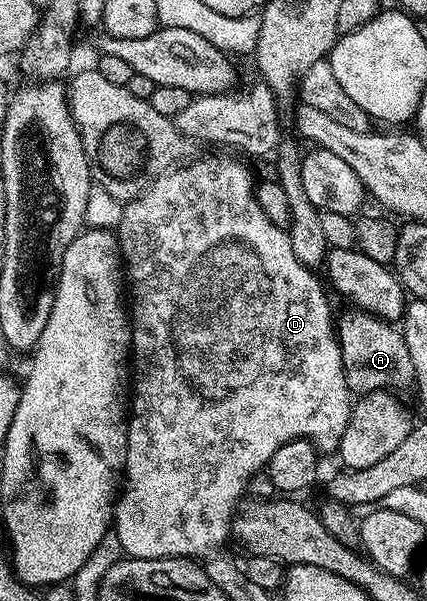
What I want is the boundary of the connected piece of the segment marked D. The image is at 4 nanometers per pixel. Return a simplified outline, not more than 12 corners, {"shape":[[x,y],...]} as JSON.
{"shape":[[230,157],[116,226],[112,532],[206,559],[284,443],[337,454],[336,317]]}

